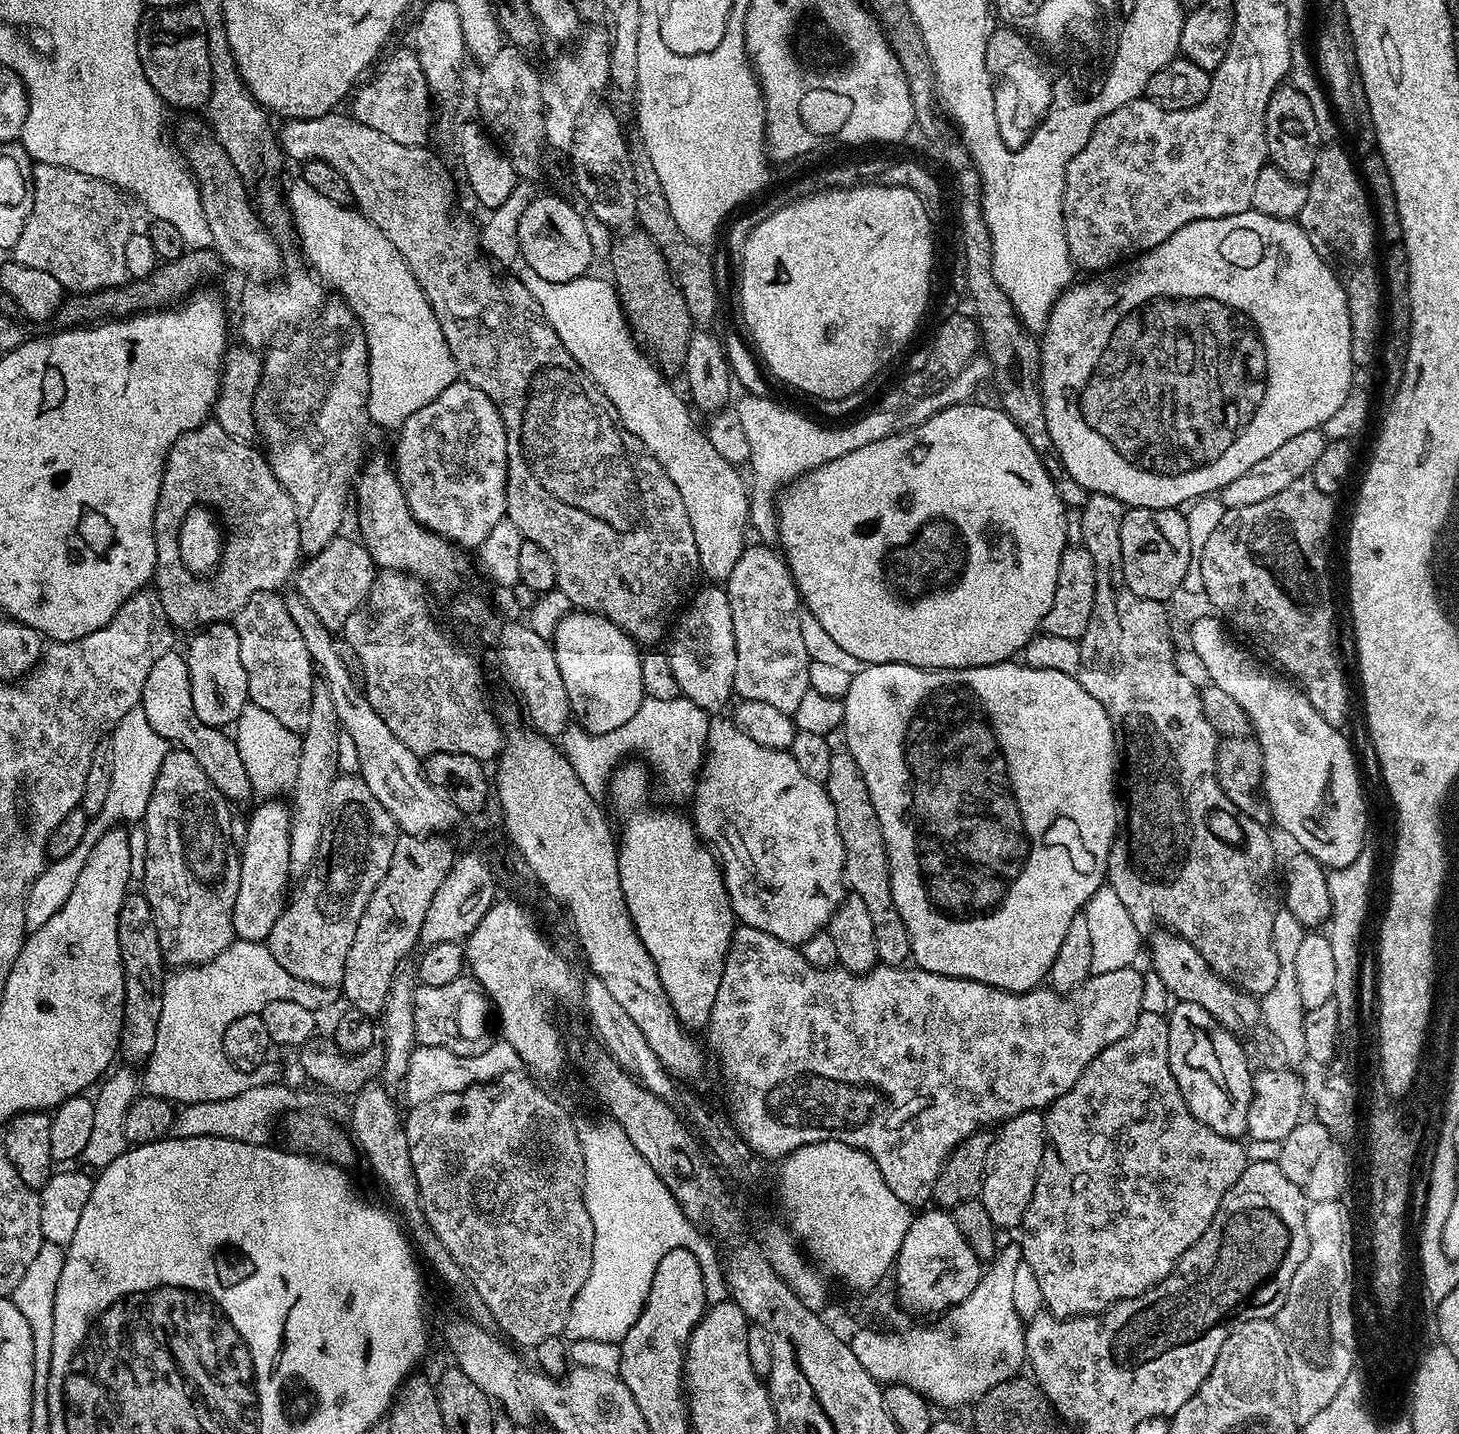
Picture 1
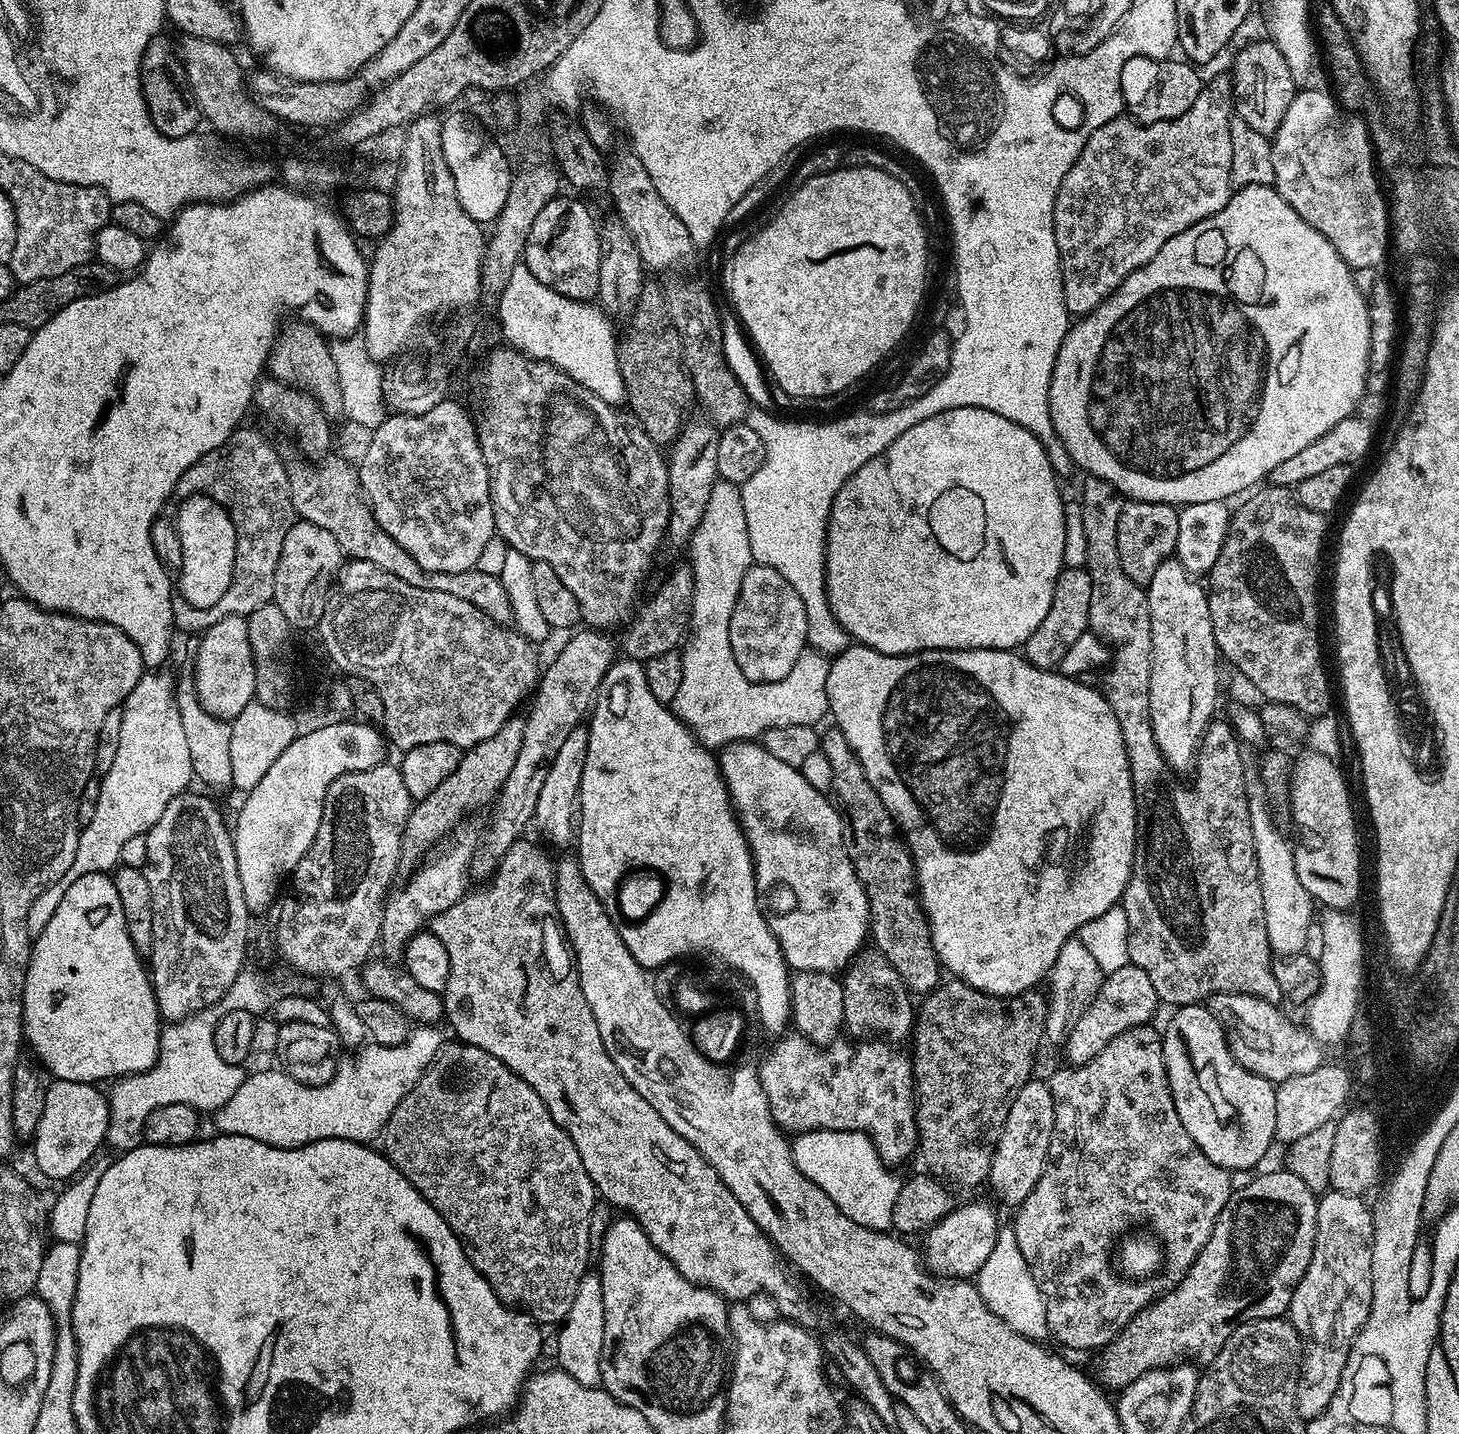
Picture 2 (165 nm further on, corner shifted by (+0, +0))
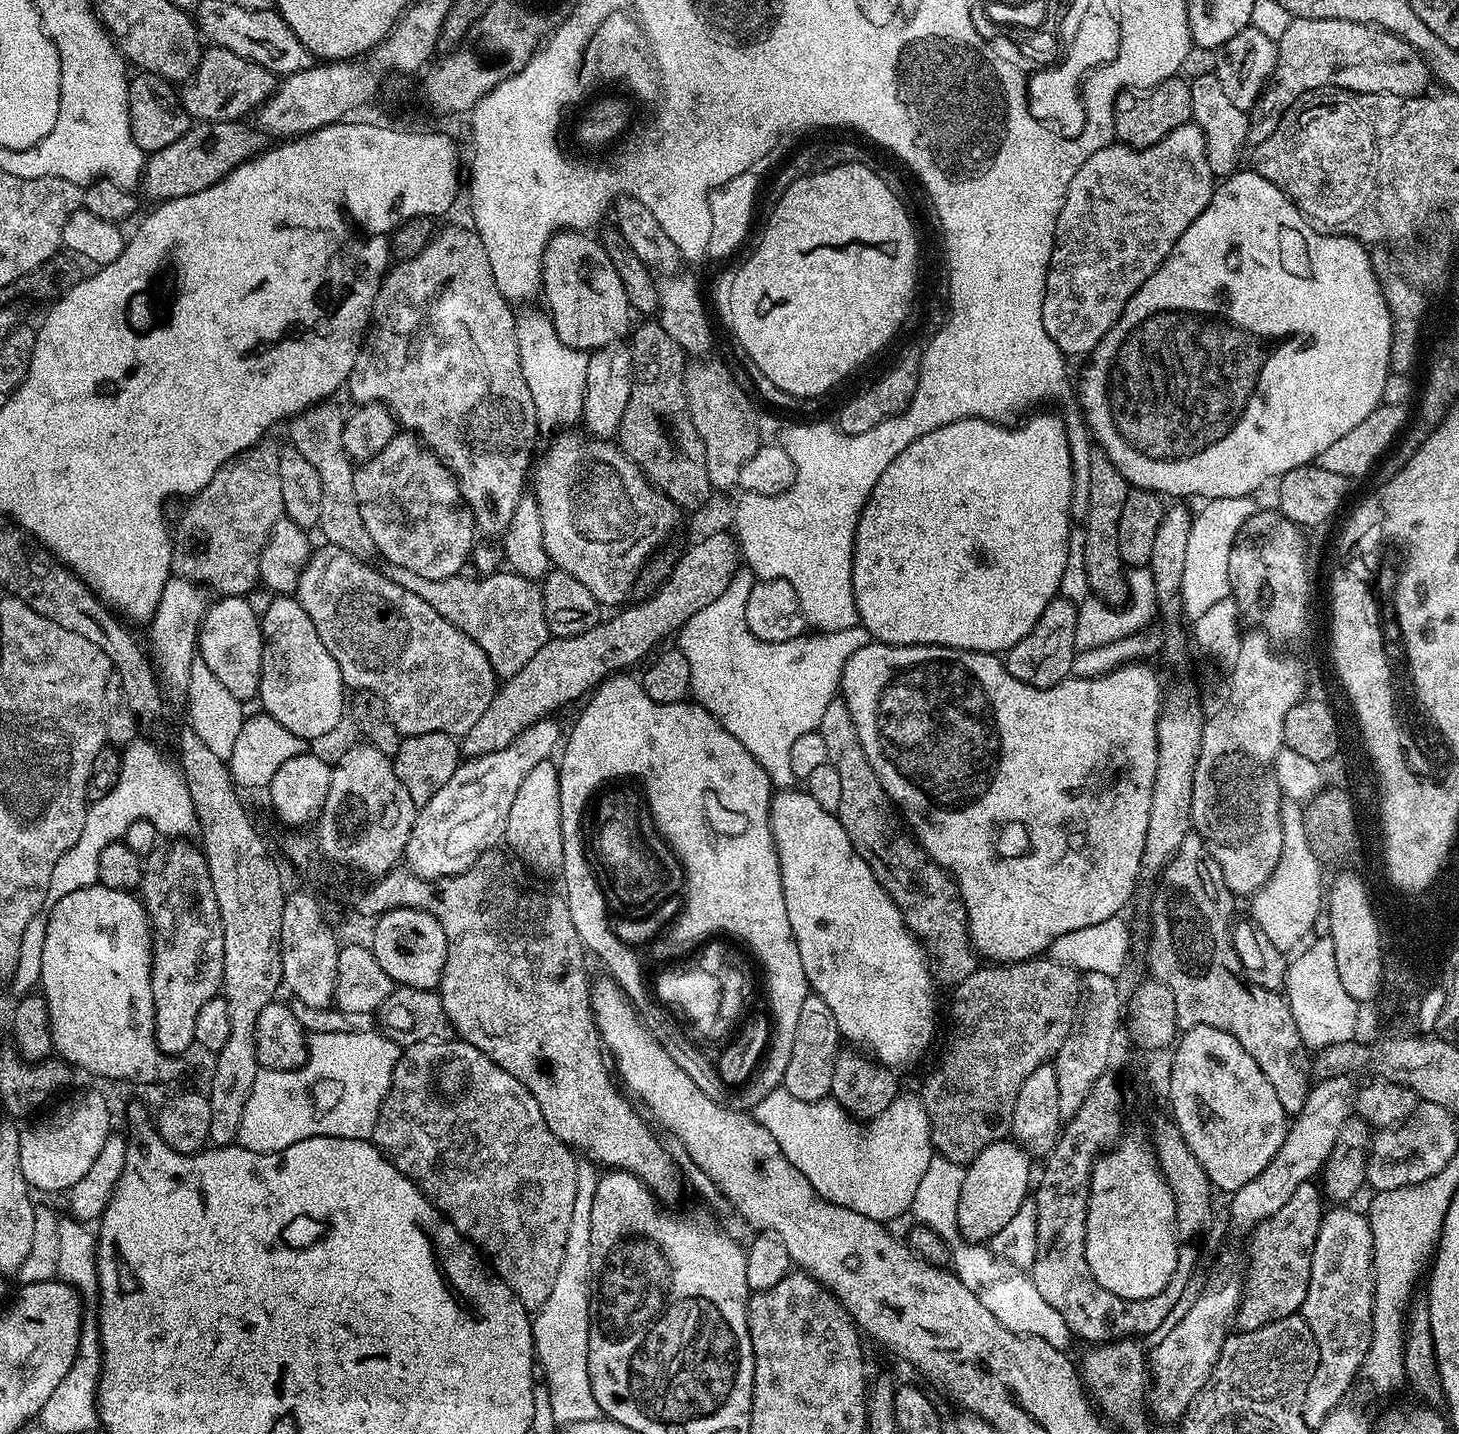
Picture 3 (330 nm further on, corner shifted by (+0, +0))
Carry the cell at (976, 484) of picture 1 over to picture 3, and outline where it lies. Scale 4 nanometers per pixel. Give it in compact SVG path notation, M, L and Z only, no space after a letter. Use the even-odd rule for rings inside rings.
M1039 412L1032 414L1037 414L1037 416L1029 415L1027 417L1029 420L1021 428L1004 428L1008 426L994 420L955 420L950 422L950 426L942 426L938 430L930 430L930 434L922 434L922 438L910 442L910 446L906 446L906 450L902 450L902 454L898 454L894 458L894 462L890 462L890 466L886 466L886 470L882 470L882 478L878 478L878 482L866 502L866 506L860 511L856 537L854 538L854 550L852 551L854 602L860 615L859 623L868 631L868 635L873 641L881 644L937 644L939 648L957 648L967 652L1004 654L1018 642L1022 642L1022 638L1026 638L1026 634L1030 634L1030 630L1034 630L1034 622L1038 622L1038 618L1042 618L1042 610L1046 610L1046 606L1051 600L1057 599L1060 583L1062 582L1062 572L1065 569L1067 560L1068 535L1070 533L1072 455L1070 454L1070 442L1066 442L1066 424L1063 419L1059 415L1055 416L1052 412Z

